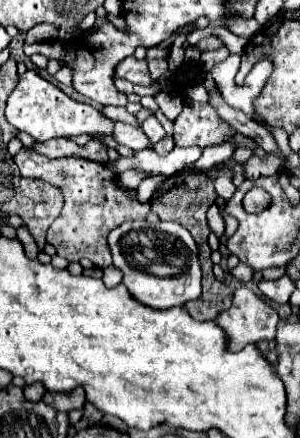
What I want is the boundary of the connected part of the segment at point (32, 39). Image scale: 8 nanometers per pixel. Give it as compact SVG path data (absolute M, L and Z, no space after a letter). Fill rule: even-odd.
M42 23L34 26L26 33L25 43L40 43L56 39L58 36L58 29L49 23Z

